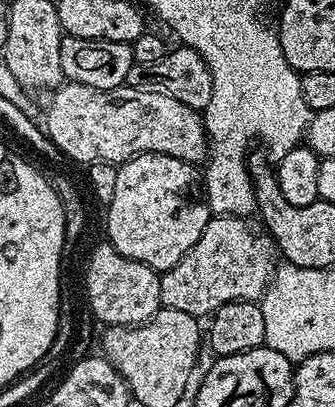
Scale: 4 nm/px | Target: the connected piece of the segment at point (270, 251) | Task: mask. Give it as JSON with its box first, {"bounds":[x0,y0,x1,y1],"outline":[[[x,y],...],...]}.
{"bounds":[160,215,277,317],"outline":[[[220,215],[208,221],[201,237],[197,237],[197,245],[193,245],[193,249],[189,249],[189,253],[185,253],[185,257],[181,257],[177,265],[173,265],[173,269],[160,274],[162,306],[181,309],[181,313],[189,313],[196,317],[207,317],[229,301],[262,300],[263,290],[270,283],[271,275],[277,266],[277,248],[271,242],[270,235],[258,235],[247,223],[250,222],[246,218],[237,215]]]}

